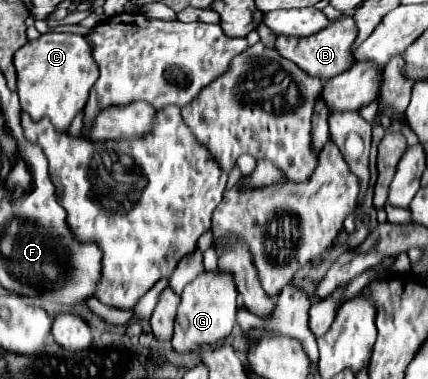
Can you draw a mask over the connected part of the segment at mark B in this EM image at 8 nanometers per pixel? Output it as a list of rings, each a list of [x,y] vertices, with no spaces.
[[[341,16],[337,20],[333,20],[325,30],[313,34],[313,36],[277,36],[277,52],[281,52],[281,56],[285,56],[287,60],[293,60],[301,70],[305,70],[309,76],[317,76],[323,82],[331,80],[333,76],[349,70],[349,66],[353,64],[353,56],[351,56],[351,44],[357,38],[357,30],[355,30],[355,20],[351,16]]]

